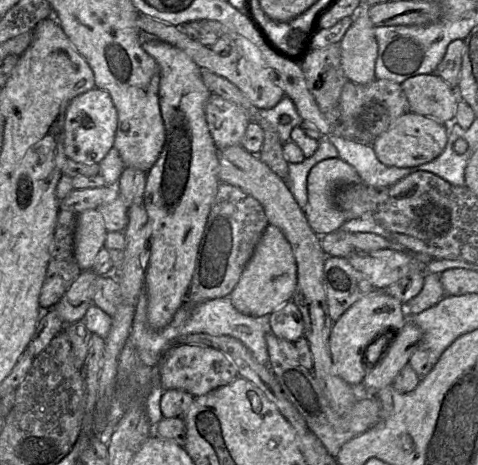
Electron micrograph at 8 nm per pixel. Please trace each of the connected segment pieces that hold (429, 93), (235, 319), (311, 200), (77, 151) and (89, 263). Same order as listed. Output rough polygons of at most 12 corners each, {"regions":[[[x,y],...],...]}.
{"regions":[[[435,73],[400,85],[410,112],[454,122],[459,97]],[[229,297],[185,303],[156,330],[169,346],[189,334],[240,340],[268,364],[269,315],[239,312]],[[338,157],[322,160],[307,178],[305,215],[318,236],[348,220],[335,204],[338,189],[361,183]],[[97,87],[66,108],[64,152],[99,164],[114,146],[118,114]],[[98,209],[77,215],[74,255],[93,268],[107,232]]]}

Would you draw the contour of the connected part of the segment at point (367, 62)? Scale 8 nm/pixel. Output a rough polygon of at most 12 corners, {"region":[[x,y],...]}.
{"region":[[361,2],[339,43],[343,72],[376,79],[378,44]]}

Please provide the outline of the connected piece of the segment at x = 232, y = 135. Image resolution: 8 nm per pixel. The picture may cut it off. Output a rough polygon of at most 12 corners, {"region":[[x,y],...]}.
{"region":[[211,94],[205,105],[218,150],[241,145],[250,120]]}

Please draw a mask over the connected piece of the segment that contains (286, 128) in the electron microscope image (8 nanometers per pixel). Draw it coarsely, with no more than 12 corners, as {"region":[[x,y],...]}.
{"region":[[286,95],[273,108],[260,113],[282,143],[303,121]]}

